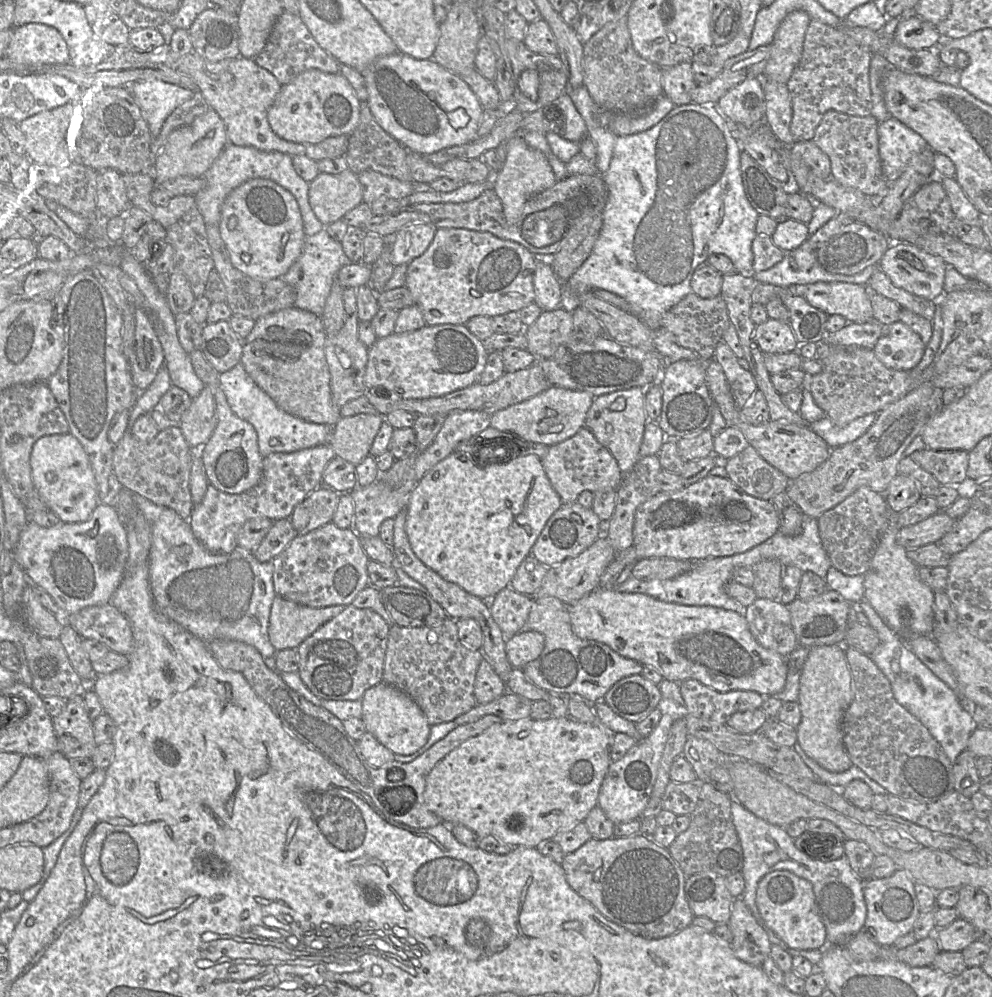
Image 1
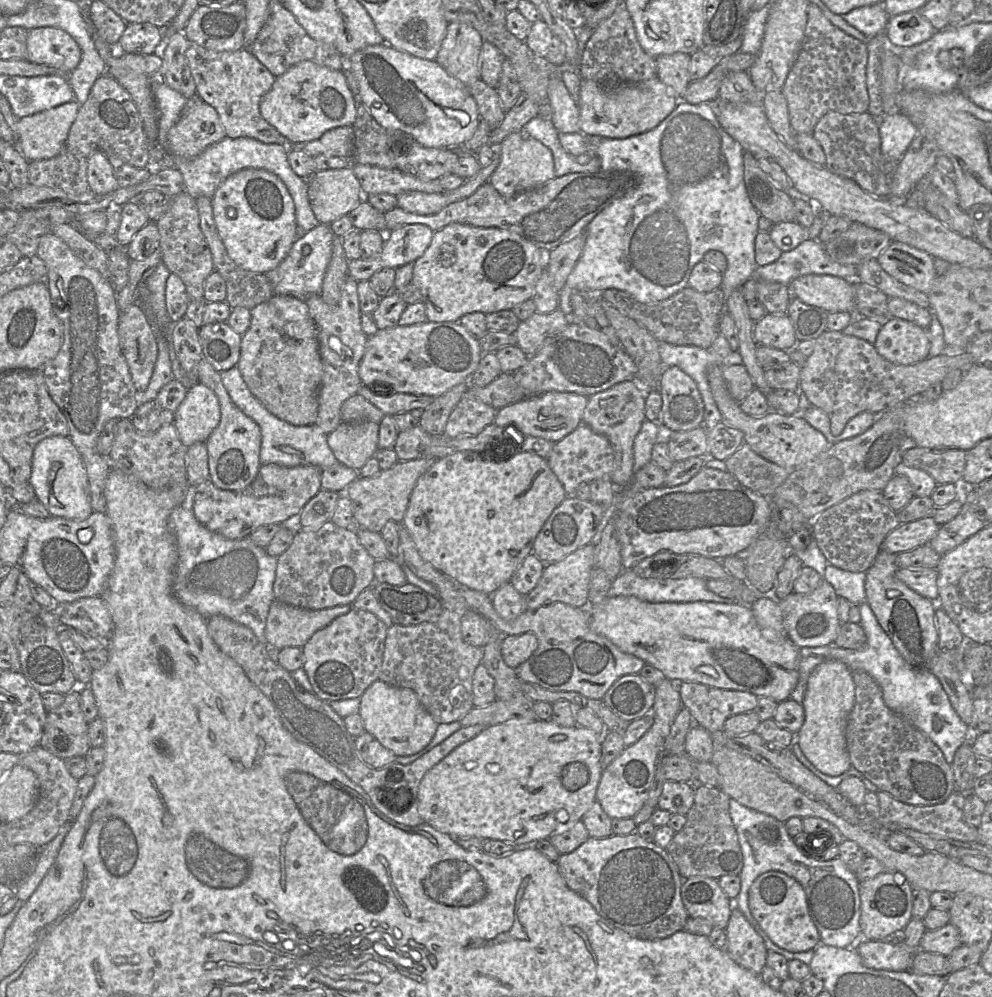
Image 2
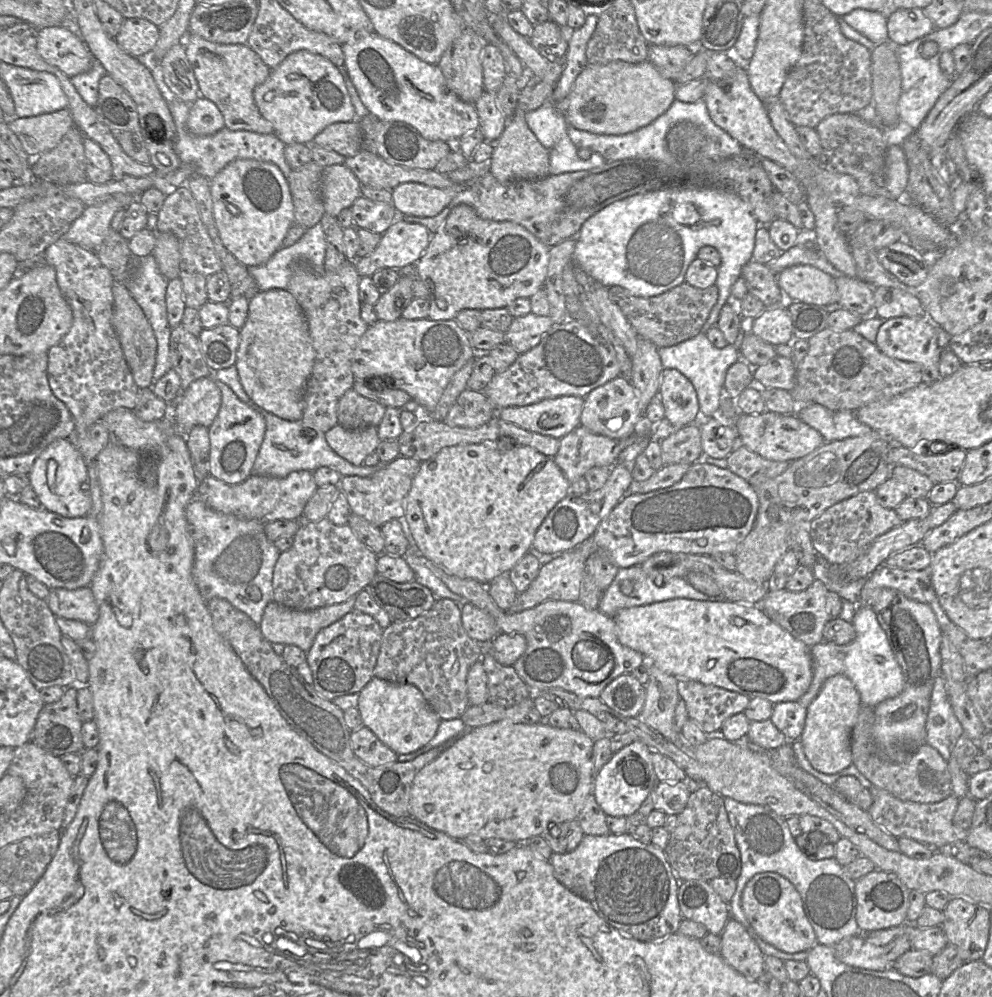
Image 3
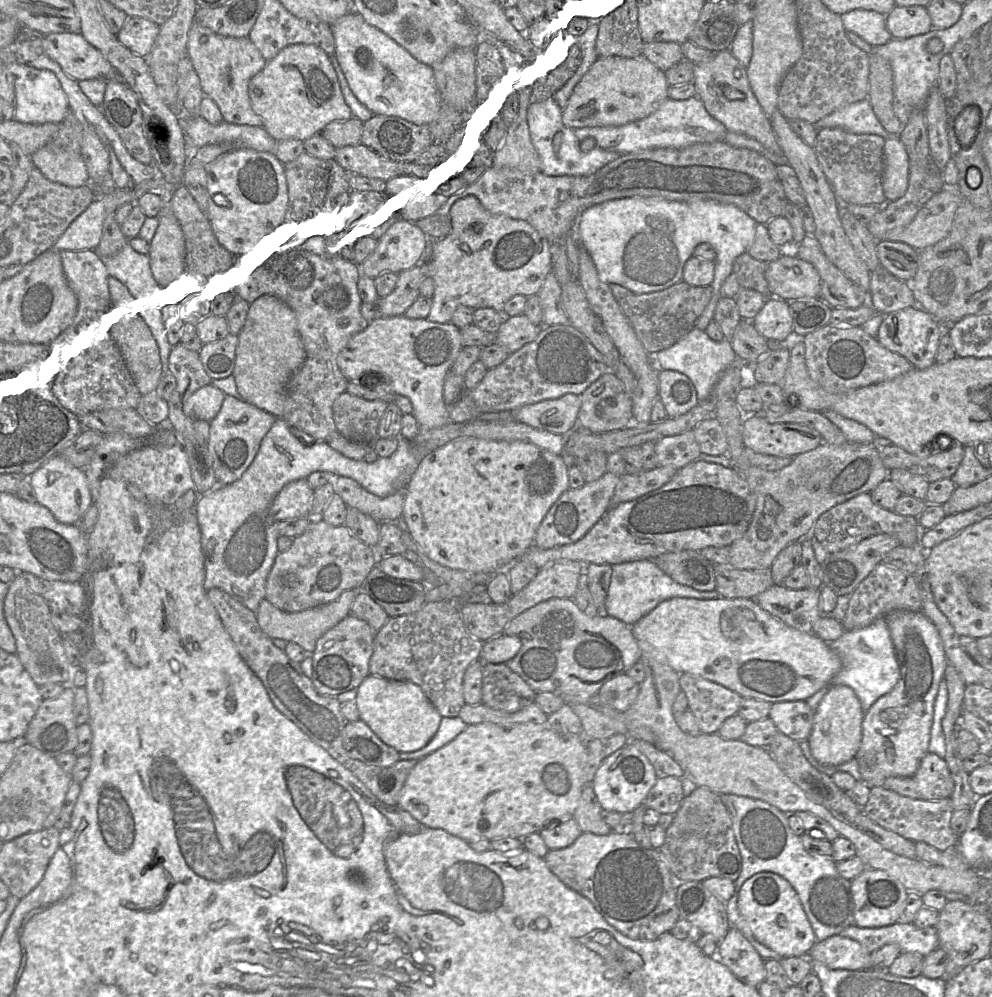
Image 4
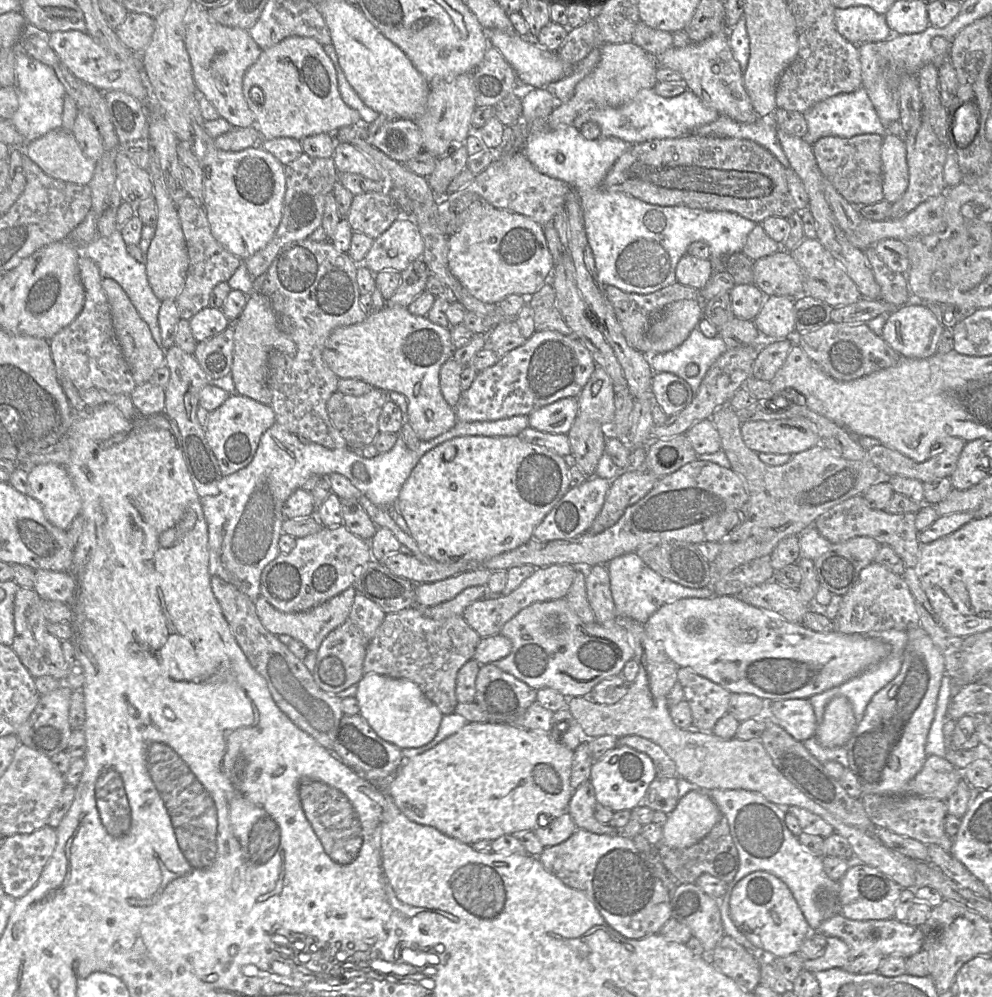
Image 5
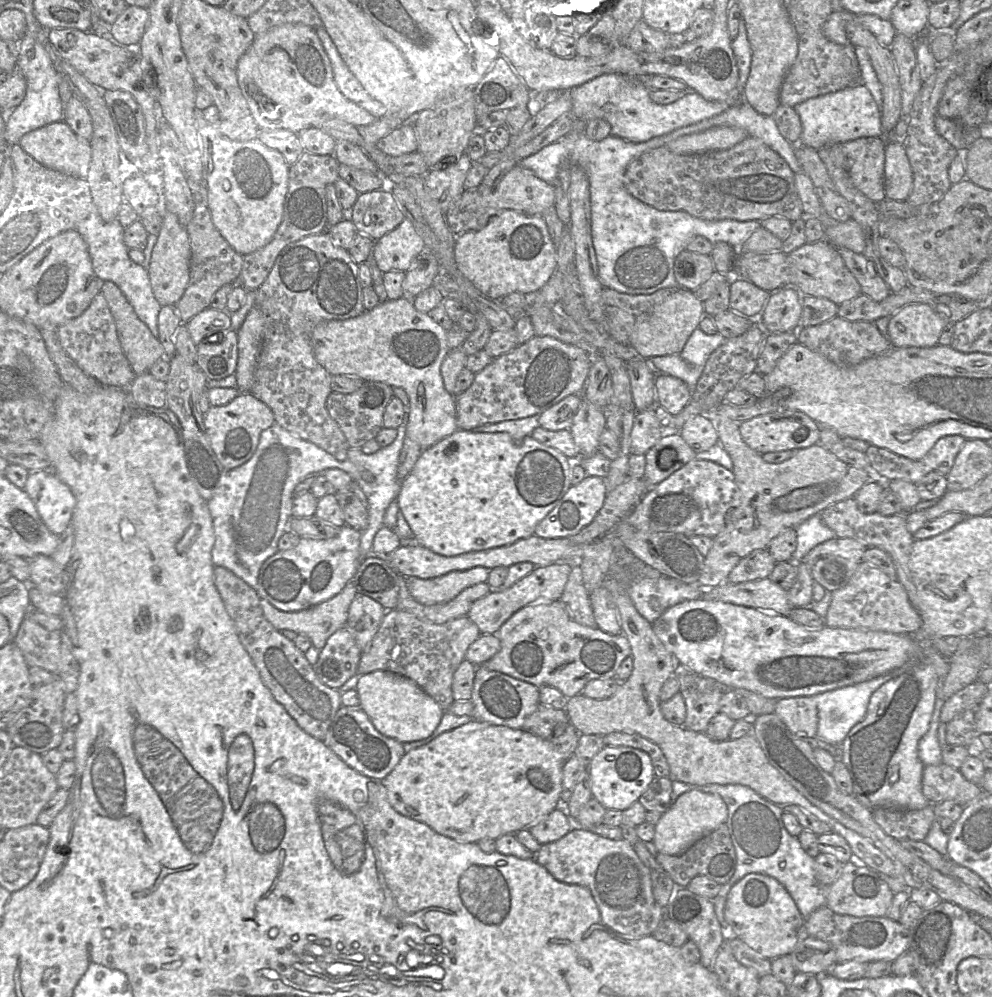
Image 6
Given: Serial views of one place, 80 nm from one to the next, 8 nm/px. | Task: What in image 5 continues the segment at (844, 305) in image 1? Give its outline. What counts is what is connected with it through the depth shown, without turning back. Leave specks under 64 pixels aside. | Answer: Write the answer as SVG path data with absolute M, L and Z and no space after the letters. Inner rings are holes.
M780 249L776 253L757 259L753 264L754 283L765 296L787 296L797 298L803 295L803 273L792 255Z

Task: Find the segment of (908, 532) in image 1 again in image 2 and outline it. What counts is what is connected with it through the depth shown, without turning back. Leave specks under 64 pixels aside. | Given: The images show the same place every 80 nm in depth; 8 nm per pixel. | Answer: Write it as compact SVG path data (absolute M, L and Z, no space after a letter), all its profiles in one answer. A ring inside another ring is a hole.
M932 516L900 524L886 536L882 542L881 550L899 554L928 545L939 528L940 526Z

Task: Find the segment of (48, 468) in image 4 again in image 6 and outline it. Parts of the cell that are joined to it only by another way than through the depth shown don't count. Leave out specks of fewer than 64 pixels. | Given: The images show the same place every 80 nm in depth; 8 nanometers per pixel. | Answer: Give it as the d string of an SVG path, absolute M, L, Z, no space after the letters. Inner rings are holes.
M51 469L28 471L24 491L32 500L42 522L55 535L63 533L72 521L76 498L70 487Z

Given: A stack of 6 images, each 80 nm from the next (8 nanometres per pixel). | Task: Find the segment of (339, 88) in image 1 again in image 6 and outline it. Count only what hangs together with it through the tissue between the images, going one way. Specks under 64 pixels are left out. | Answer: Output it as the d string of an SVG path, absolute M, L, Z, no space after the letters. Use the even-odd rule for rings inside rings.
M282 24L255 35L250 47L238 60L237 78L260 130L287 129L299 134L310 128L312 121L336 118L359 127L375 119L340 92L333 77L331 62L316 30L304 24ZM250 85L258 86L258 95L264 97L263 101L251 97L248 92Z

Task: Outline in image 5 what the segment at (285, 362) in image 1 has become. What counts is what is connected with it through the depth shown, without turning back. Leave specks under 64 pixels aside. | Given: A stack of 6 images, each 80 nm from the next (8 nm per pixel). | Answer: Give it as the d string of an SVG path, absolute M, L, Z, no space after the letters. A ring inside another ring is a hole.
M260 292L249 295L240 317L232 322L234 329L234 349L231 374L236 394L249 397L265 405L271 404L271 393L266 381L266 368L269 352L273 349L288 355L296 353L296 344L277 325L275 312L270 299Z

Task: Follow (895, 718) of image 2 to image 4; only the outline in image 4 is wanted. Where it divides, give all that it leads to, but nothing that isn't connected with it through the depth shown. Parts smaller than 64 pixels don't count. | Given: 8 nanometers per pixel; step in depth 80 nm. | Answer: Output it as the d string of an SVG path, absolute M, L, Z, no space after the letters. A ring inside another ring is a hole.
M928 752L913 775L888 777L882 786L913 799L939 800L950 798L954 781L945 759Z

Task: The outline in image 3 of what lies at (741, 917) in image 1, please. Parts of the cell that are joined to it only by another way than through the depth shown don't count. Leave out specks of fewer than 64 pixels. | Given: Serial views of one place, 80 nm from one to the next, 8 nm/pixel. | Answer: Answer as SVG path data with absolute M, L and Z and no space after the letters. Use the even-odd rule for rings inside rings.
M730 918L720 935L720 956L723 960L751 981L765 972L765 956L747 930Z

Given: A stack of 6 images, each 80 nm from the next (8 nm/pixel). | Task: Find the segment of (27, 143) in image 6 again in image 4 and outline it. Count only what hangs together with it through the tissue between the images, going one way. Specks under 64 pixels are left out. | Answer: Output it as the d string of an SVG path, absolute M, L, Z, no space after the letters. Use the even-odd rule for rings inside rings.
M47 145L32 154L31 159L33 165L52 182L73 188L90 184L81 153L68 152Z

